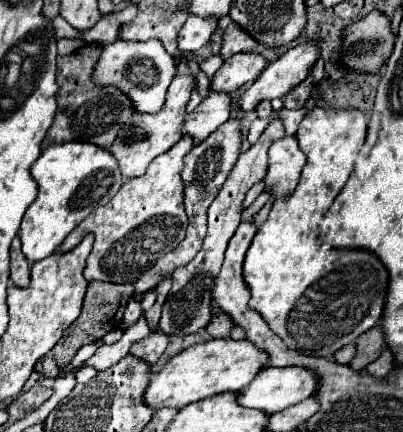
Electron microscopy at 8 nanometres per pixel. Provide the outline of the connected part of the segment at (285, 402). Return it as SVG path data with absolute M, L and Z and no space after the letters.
M265 367L263 371L259 371L259 375L247 385L247 389L241 389L237 393L237 403L249 409L259 409L267 415L273 415L281 409L287 409L307 397L311 397L317 389L317 381L315 381L315 371L311 369L303 369L303 367Z

